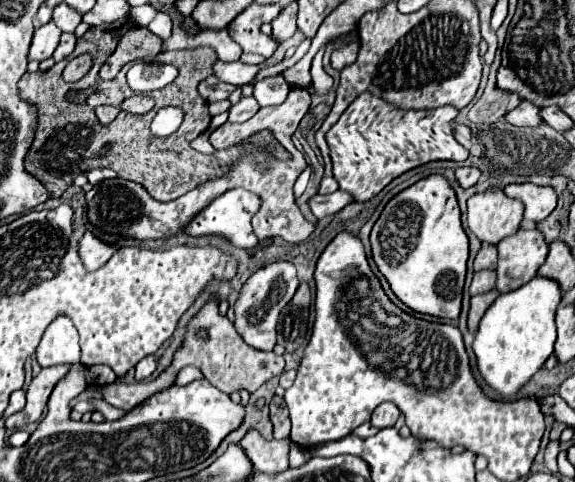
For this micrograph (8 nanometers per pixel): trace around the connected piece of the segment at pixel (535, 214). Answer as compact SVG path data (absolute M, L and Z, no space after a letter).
M533 183L523 185L507 185L503 189L509 197L523 201L525 205L525 219L539 223L551 215L557 207L557 193L553 187L537 187Z

